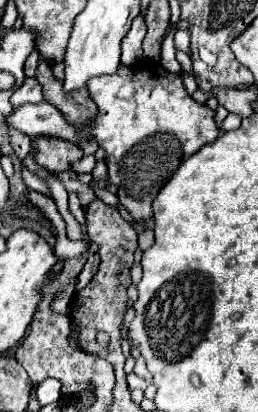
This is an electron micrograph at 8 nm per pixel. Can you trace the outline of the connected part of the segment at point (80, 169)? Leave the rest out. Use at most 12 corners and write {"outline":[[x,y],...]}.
{"outline":[[94,155],[84,156],[72,165],[77,174],[91,173],[95,167]]}

